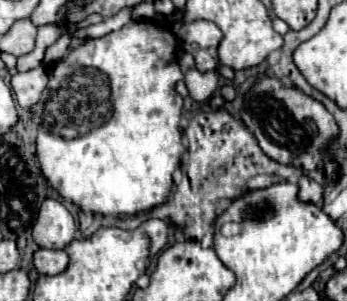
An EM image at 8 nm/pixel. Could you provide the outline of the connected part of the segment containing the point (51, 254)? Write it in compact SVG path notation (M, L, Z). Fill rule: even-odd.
M38 249L34 253L34 267L44 275L62 273L68 267L68 255L60 249Z

